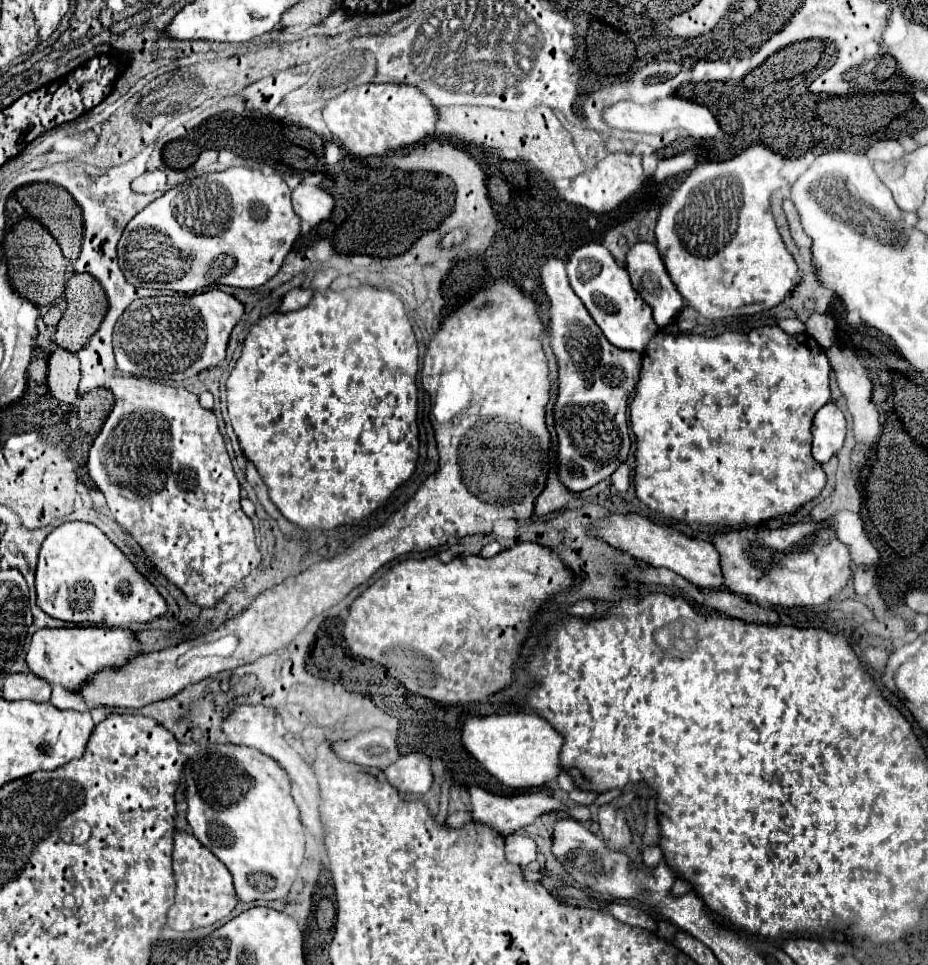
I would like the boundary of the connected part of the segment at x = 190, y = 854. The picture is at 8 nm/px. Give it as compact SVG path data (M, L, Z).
M176 832L172 858L176 876L176 902L168 912L168 926L180 932L188 932L224 920L238 904L228 868L188 832Z

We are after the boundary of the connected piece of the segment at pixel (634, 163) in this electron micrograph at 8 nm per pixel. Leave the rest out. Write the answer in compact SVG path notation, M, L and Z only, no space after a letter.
M608 154L594 170L588 170L572 180L570 190L566 192L566 202L582 206L592 214L608 214L608 212L616 210L622 202L626 202L628 198L638 194L642 190L644 182L646 182L646 176L644 176L638 156Z

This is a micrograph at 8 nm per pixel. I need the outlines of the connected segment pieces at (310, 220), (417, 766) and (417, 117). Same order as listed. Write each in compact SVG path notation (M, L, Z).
M310 173L292 190L292 206L300 216L302 236L309 234L320 222L330 220L336 208L334 196L320 187L322 178L322 174Z
M420 752L400 756L392 766L384 768L384 774L398 792L424 794L434 782L430 772L430 758Z
M364 84L332 98L322 110L328 130L356 156L382 156L406 146L414 146L434 136L438 112L416 86L410 84Z

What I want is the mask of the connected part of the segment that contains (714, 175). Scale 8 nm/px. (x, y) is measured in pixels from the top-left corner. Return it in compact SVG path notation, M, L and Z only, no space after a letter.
M754 144L732 160L698 164L678 190L662 206L656 224L656 244L666 270L682 298L704 318L718 320L728 316L752 316L766 312L786 300L796 286L798 264L782 242L770 214L770 196L784 186L784 158Z

